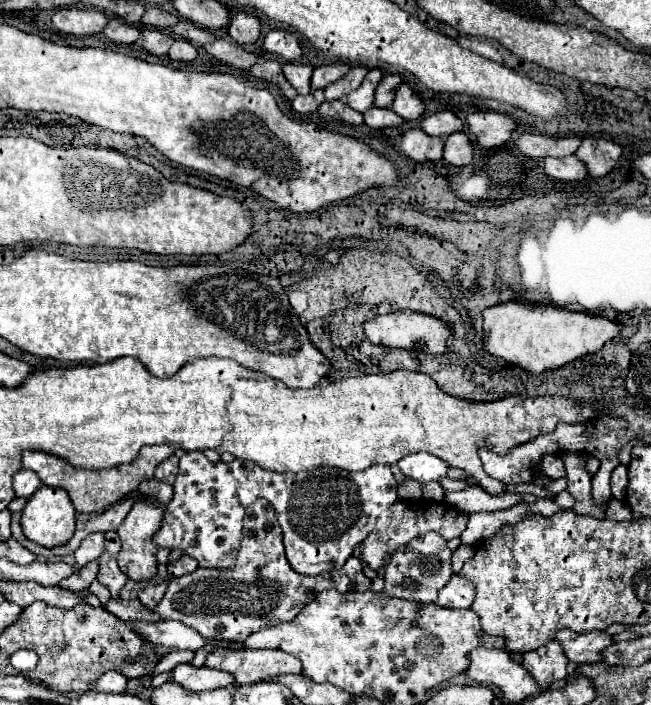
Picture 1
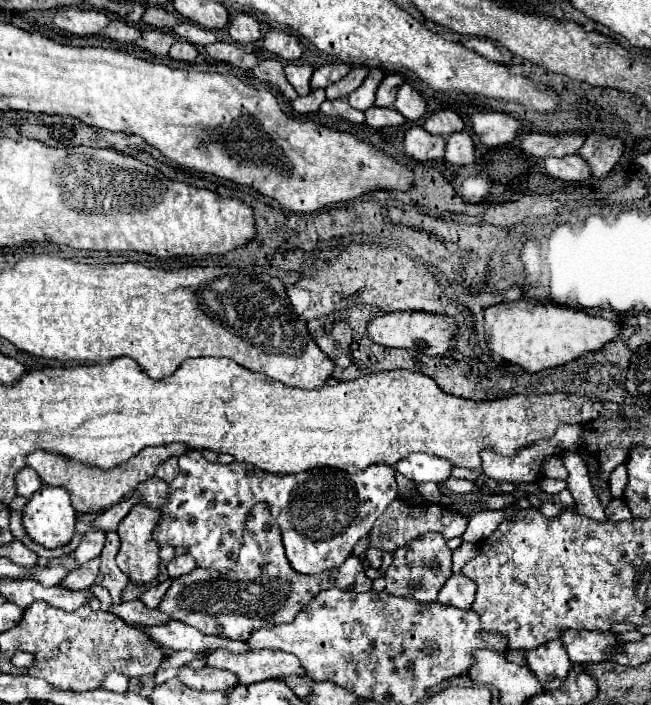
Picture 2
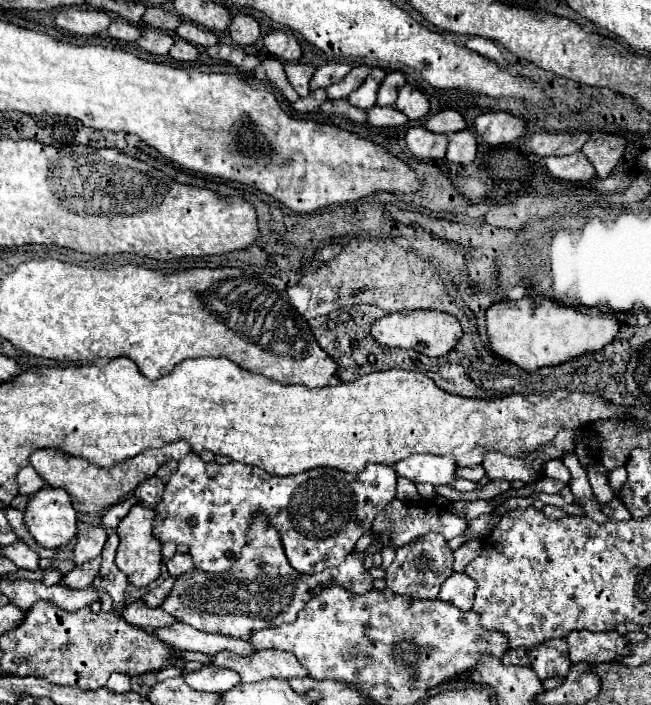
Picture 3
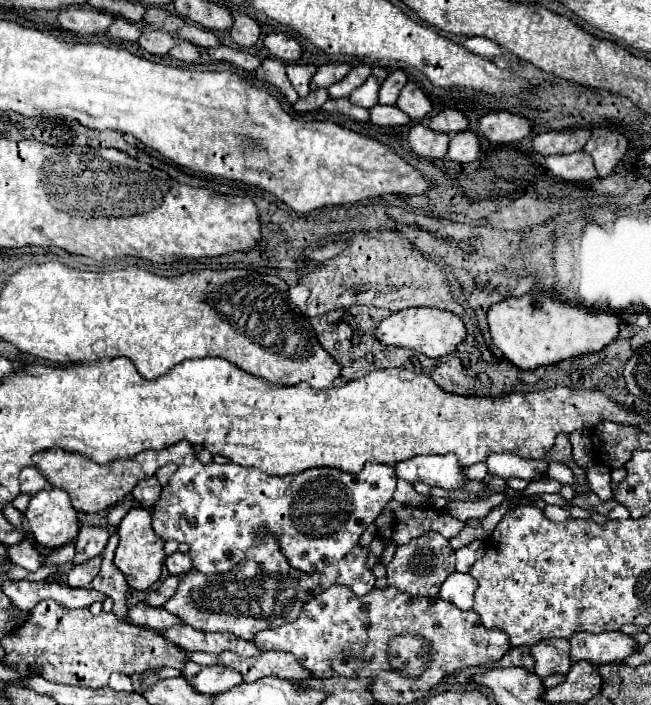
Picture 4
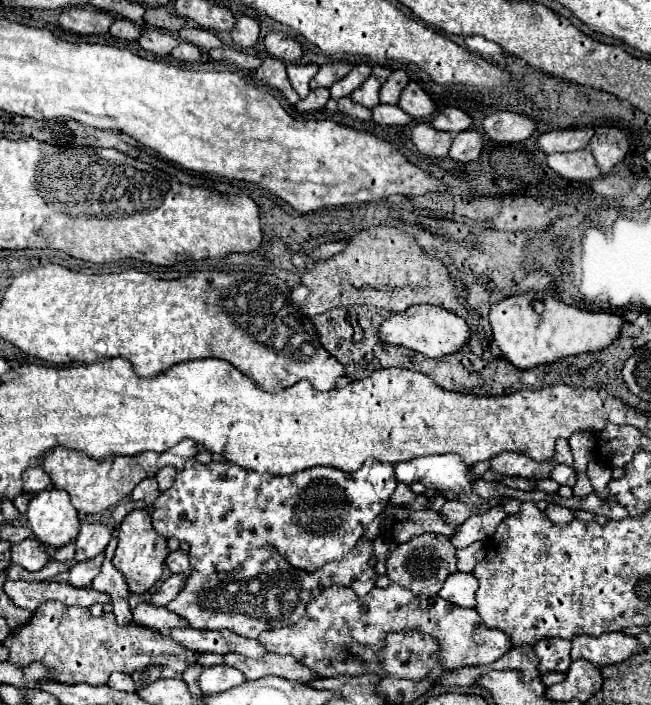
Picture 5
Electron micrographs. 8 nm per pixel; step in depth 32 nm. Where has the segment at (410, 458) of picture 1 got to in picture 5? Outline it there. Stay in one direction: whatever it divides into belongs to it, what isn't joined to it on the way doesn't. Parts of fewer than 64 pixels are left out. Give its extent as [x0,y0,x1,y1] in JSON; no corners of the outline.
[394,454,484,506]

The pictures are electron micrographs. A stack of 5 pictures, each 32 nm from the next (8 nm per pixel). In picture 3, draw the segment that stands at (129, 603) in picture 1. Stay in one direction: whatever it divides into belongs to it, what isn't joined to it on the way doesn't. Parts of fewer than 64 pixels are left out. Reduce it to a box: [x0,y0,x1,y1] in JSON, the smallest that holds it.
[118,600,176,630]

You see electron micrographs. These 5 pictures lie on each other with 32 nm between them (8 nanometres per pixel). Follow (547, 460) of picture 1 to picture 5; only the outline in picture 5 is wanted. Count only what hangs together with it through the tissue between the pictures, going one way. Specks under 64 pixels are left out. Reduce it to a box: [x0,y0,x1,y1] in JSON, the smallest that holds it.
[550,464,576,486]

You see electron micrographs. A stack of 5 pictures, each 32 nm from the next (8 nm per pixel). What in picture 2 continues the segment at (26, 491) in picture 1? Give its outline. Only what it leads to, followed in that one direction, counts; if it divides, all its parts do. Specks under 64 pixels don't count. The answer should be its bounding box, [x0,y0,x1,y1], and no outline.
[16,468,42,498]

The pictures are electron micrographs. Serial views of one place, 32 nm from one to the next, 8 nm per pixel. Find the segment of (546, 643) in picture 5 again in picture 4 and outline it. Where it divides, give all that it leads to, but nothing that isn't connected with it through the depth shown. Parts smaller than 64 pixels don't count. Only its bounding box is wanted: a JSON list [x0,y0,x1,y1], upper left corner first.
[530,638,572,678]

